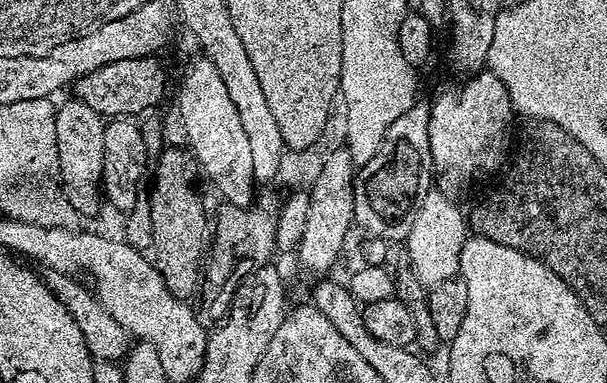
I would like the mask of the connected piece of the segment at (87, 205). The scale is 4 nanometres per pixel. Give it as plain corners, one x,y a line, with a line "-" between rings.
69,99
56,109
56,146
58,147
58,171
60,192
66,195
66,203
74,207
81,217
92,217
102,206
102,163
104,162
105,118
99,117
86,103

